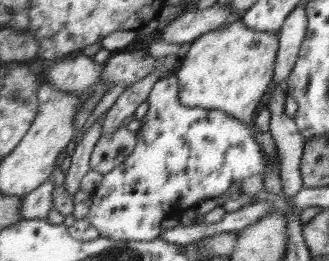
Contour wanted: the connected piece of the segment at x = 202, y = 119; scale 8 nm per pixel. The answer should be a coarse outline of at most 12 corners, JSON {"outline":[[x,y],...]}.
{"outline":[[153,85],[134,150],[85,215],[152,241],[165,218],[268,173],[248,125]]}

